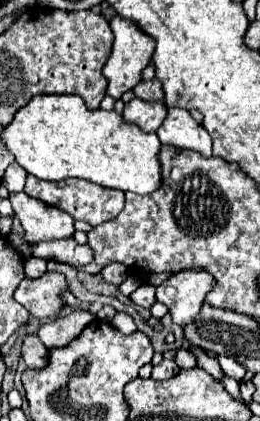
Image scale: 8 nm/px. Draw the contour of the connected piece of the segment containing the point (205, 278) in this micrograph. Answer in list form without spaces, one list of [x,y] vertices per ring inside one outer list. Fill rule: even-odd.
[[[180,271],[180,273],[174,273],[168,281],[164,281],[156,289],[156,301],[164,303],[170,309],[172,321],[176,325],[184,327],[184,325],[190,325],[200,315],[200,309],[204,305],[204,299],[206,299],[208,291],[214,285],[216,285],[216,281],[214,281],[214,277],[208,271]]]

